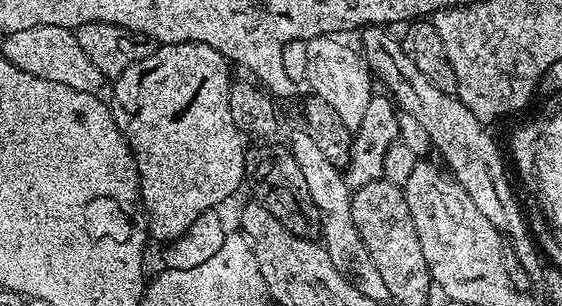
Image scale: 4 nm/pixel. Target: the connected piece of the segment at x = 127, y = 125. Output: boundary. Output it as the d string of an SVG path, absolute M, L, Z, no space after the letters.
M184 42L155 47L148 58L128 66L113 81L114 93L108 96L110 113L120 134L130 143L138 167L140 203L153 239L155 236L161 242L169 242L180 238L200 214L217 209L241 184L243 187L248 144L232 120L230 71L231 65L212 46Z

